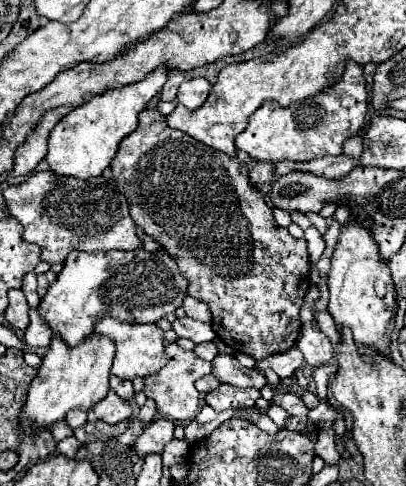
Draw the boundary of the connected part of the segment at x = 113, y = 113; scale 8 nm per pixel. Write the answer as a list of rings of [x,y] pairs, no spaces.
[[[161,65],[143,81],[125,85],[121,89],[109,89],[107,93],[93,97],[91,101],[79,105],[69,115],[65,115],[49,133],[49,153],[45,157],[49,169],[57,175],[73,175],[79,179],[101,175],[111,163],[119,141],[137,129],[139,111],[161,91],[167,75],[167,65]]]

